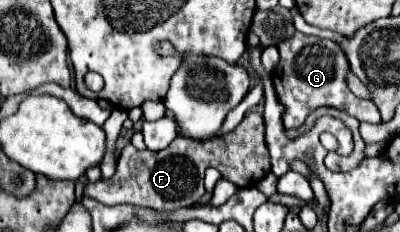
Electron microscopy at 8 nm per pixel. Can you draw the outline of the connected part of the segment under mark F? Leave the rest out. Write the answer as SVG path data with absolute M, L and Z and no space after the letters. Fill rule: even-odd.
M247 112L243 122L239 122L239 126L225 134L225 136L217 136L213 140L205 140L205 142L197 142L185 136L177 136L167 148L159 150L159 152L151 152L151 150L137 150L133 144L127 144L121 154L119 154L119 162L117 162L117 172L113 178L109 180L99 180L99 182L87 182L85 186L85 196L93 196L95 200L103 202L103 204L133 204L133 206L145 206L145 208L153 208L153 210L177 210L177 208L189 208L195 206L203 194L203 176L205 170L213 166L217 168L225 180L233 182L237 188L247 188L247 186L257 186L271 170L269 164L269 150L265 144L265 120L259 112Z

